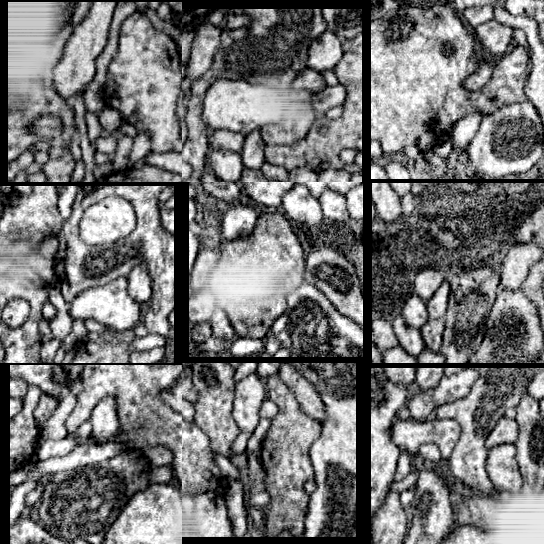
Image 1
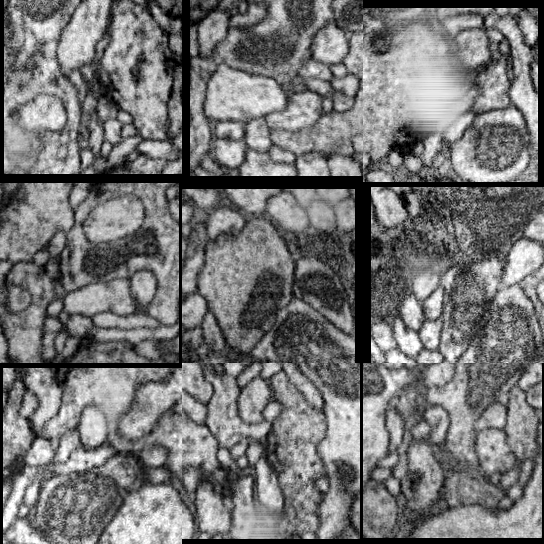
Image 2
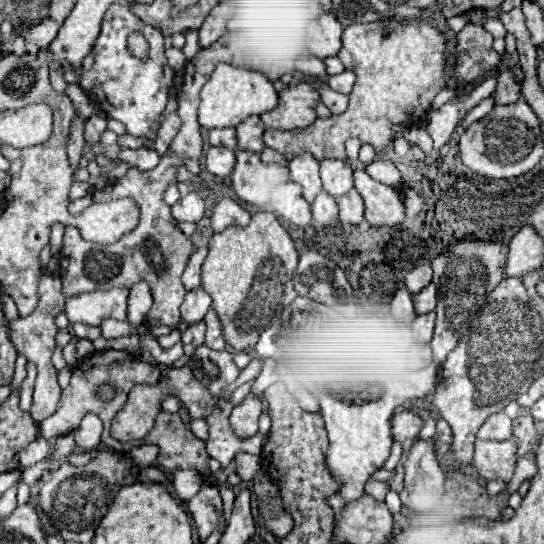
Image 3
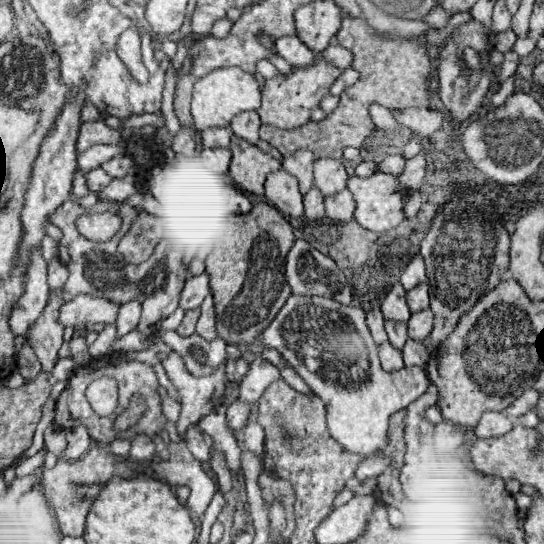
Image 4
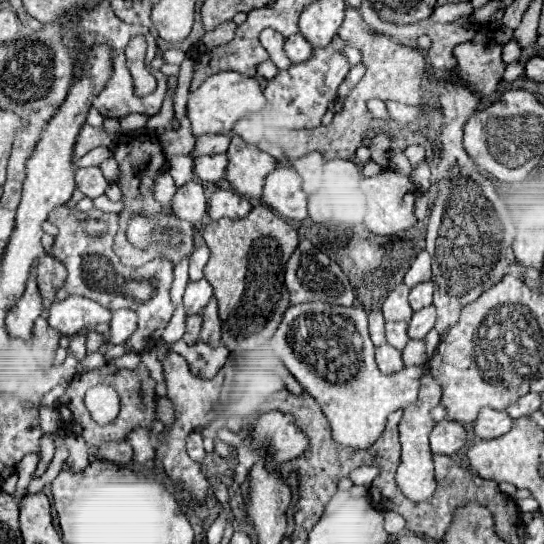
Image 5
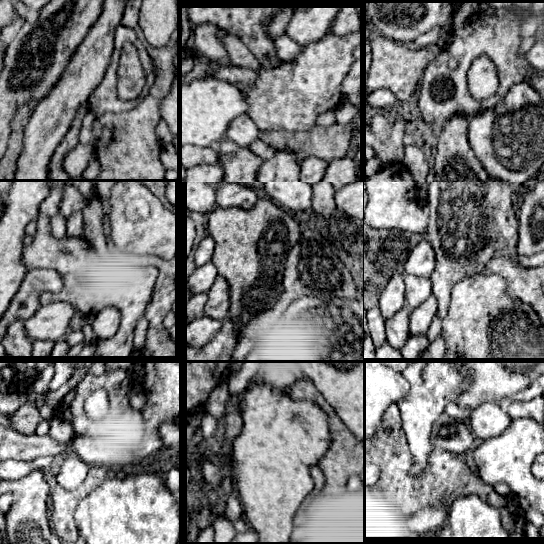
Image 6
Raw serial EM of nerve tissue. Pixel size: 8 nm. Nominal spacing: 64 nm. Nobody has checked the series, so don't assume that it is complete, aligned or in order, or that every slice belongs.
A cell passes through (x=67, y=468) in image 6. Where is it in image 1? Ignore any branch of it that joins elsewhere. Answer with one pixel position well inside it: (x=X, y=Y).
(x=104, y=420)

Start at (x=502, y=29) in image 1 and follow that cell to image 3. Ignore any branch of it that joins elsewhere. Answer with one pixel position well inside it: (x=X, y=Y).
(x=475, y=57)

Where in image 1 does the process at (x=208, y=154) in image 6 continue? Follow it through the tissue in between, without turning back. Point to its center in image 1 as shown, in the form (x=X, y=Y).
(x=225, y=140)

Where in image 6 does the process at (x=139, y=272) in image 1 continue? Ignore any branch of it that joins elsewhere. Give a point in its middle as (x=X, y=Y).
(x=107, y=321)

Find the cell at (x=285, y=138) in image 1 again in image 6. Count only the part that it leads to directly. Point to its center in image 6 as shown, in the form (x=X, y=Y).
(x=289, y=98)

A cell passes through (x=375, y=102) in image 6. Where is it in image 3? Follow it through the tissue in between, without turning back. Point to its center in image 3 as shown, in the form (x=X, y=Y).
(x=442, y=125)

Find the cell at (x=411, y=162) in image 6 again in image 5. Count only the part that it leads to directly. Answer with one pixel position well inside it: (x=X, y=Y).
(x=416, y=154)

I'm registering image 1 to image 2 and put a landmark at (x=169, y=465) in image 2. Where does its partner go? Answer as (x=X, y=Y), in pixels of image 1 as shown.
(x=171, y=466)

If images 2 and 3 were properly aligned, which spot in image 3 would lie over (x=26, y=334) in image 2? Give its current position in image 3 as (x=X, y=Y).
(x=34, y=340)

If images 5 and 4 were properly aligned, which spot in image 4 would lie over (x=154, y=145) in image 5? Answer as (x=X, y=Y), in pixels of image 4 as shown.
(x=156, y=141)

